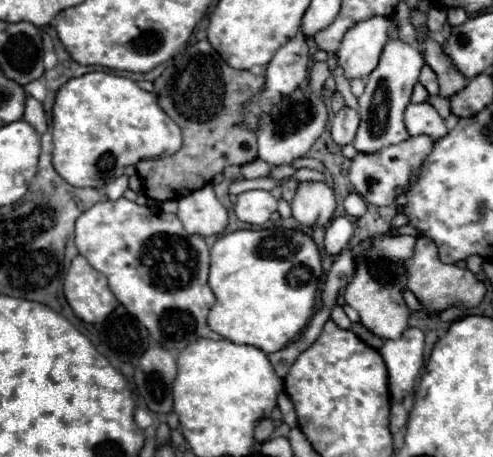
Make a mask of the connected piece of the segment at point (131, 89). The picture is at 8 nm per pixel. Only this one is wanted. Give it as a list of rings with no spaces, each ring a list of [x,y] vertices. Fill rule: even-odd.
[[[89,72],[71,78],[61,86],[53,104],[53,168],[71,186],[77,188],[103,188],[113,182],[131,164],[143,158],[171,156],[181,148],[179,126],[159,108],[155,94],[145,92],[137,82],[109,72]]]

